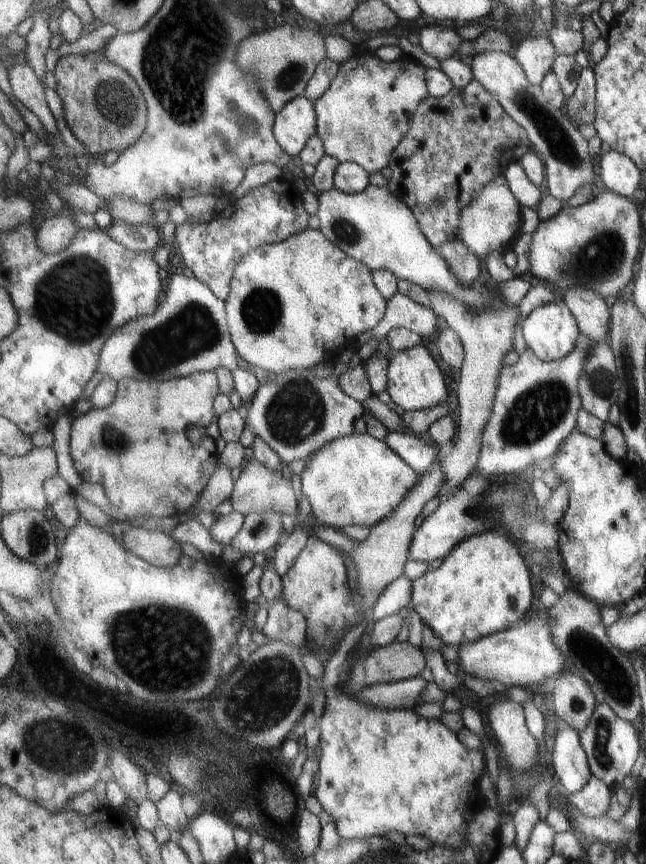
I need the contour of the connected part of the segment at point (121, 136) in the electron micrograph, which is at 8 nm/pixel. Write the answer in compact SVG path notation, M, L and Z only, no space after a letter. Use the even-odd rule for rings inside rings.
M103 51L69 55L57 61L53 72L57 80L56 92L63 104L65 120L74 136L91 154L107 154L115 151L119 155L139 142L148 126L148 106L144 92L137 81L118 64L113 64Z

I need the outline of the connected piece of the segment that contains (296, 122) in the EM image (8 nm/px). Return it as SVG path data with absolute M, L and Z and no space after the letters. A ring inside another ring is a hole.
M303 95L287 103L276 114L274 133L286 153L300 156L309 139L318 134L314 100Z

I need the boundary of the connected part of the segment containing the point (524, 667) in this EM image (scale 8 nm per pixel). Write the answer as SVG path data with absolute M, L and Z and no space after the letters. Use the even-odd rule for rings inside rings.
M546 614L543 616L538 615L537 618L533 618L525 624L515 624L506 631L492 634L491 636L479 639L477 642L465 643L460 648L459 658L460 662L457 662L457 666L460 670L472 676L485 678L485 680L497 680L497 682L504 684L507 690L512 686L529 686L533 690L541 689L545 680L549 682L566 667L563 653L553 640L551 622L549 622Z

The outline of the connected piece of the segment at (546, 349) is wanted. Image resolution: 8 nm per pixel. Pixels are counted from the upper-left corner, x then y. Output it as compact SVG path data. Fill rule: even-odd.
M564 301L535 309L521 326L528 348L545 362L570 355L578 348L577 340L582 334L576 316Z

